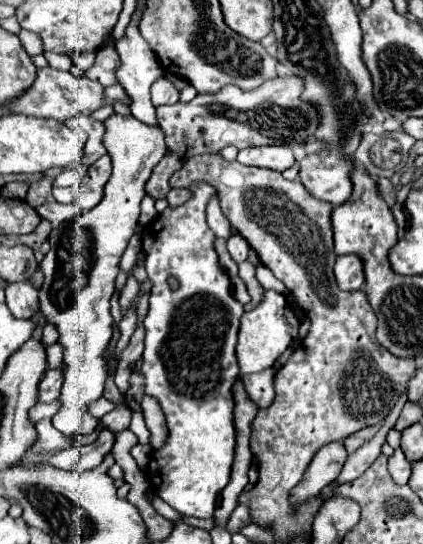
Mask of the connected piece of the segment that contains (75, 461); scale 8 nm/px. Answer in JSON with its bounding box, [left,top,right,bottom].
[49,429,115,471]

